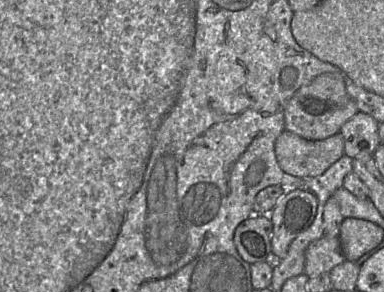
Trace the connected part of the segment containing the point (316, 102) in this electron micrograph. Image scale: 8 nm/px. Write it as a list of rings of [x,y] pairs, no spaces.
[[[325,73],[299,88],[284,110],[284,129],[306,140],[323,140],[339,132],[344,123],[358,113],[339,74]]]

